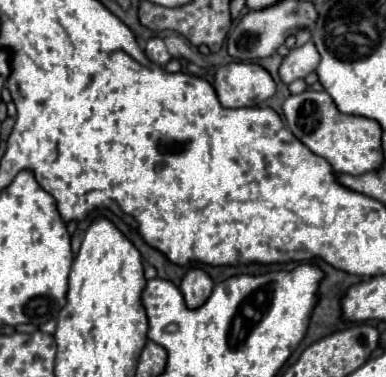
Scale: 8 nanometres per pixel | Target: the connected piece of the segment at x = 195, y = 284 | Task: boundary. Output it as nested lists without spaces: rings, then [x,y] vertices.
[[[191,268],[183,282],[181,282],[181,292],[183,292],[183,298],[187,302],[187,306],[191,310],[199,308],[205,304],[205,300],[209,300],[211,292],[213,292],[213,280],[199,268]]]

